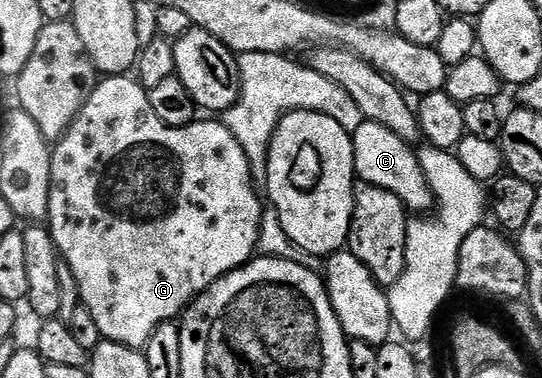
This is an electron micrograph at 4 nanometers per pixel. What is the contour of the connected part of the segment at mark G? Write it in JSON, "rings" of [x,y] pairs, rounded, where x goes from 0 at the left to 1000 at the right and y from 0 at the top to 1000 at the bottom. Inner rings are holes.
{"rings":[[[192,201],[192,204],[186,204],[186,206],[185,206],[185,209],[183,209],[183,214],[179,214],[179,220],[177,220],[177,228],[175,228],[175,233],[173,233],[173,235],[172,235],[172,238],[170,238],[170,251],[168,251],[168,254],[166,254],[166,257],[162,257],[162,262],[161,262],[161,265],[159,265],[159,275],[157,275],[157,278],[155,278],[155,283],[153,283],[153,286],[149,286],[149,288],[148,288],[148,302],[146,302],[146,304],[144,304],[144,307],[142,307],[142,310],[140,310],[140,312],[138,312],[138,317],[137,317],[137,320],[135,320],[135,323],[133,323],[133,331],[131,331],[131,333],[127,333],[127,336],[125,336],[125,344],[124,344],[124,349],[120,349],[120,354],[118,354],[118,360],[116,360],[116,365],[113,365],[113,368],[111,368],[111,373],[109,373],[109,376],[105,376],[105,378],[101,378],[101,384],[98,384],[98,386],[96,386],[96,389],[94,389],[94,402],[96,402],[96,442],[94,442],[94,444],[92,444],[92,550],[90,550],[90,553],[89,553],[89,574],[87,574],[87,579],[85,579],[85,595],[87,595],[87,603],[89,603],[89,608],[90,608],[90,611],[92,611],[92,614],[94,614],[94,619],[96,619],[96,632],[98,632],[98,635],[100,635],[100,646],[101,646],[101,648],[103,648],[103,659],[105,659],[105,664],[107,664],[107,669],[109,669],[109,675],[111,675],[111,680],[113,680],[113,685],[114,685],[114,690],[118,690],[118,693],[120,693],[120,696],[122,696],[122,698],[125,698],[125,701],[127,701],[127,704],[129,704],[129,717],[133,717],[133,722],[135,722],[135,730],[137,730],[137,741],[140,741],[140,743],[142,743],[142,762],[144,762],[144,767],[146,767],[146,796],[148,796],[148,799],[149,799],[149,802],[151,802],[151,807],[153,807],[153,810],[155,810],[155,812],[159,812],[159,817],[161,817],[161,820],[162,820],[162,823],[164,823],[164,825],[166,825],[166,836],[173,836],[173,857],[181,857],[181,878],[183,878],[183,881],[185,881],[185,892],[186,892],[186,897],[192,897],[192,899],[197,899],[197,902],[201,902],[201,905],[216,905],[216,907],[218,907],[218,910],[225,910],[225,913],[227,913],[227,915],[249,915],[249,918],[253,918],[253,921],[264,921],[264,918],[268,918],[268,915],[271,915],[271,910],[273,910],[273,902],[275,902],[275,899],[277,899],[277,889],[279,889],[279,886],[280,886],[280,884],[282,884],[282,881],[284,881],[284,878],[286,878],[286,876],[288,876],[288,870],[292,870],[292,865],[295,865],[295,862],[297,862],[297,857],[301,857],[301,852],[314,852],[314,849],[319,849],[319,847],[325,847],[325,844],[330,844],[330,841],[332,841],[332,839],[334,839],[334,833],[338,833],[338,828],[339,828],[339,823],[341,823],[341,820],[345,820],[345,817],[347,817],[347,812],[349,812],[349,810],[352,810],[352,807],[354,807],[354,799],[356,799],[356,794],[358,794],[358,791],[362,791],[362,788],[363,788],[363,786],[365,786],[365,783],[367,783],[367,778],[371,778],[371,772],[373,772],[373,770],[375,770],[375,767],[378,767],[378,765],[380,765],[380,762],[387,762],[387,751],[395,751],[395,749],[397,749],[397,746],[399,746],[399,743],[400,743],[400,741],[402,741],[402,738],[404,738],[404,735],[408,735],[408,733],[410,733],[410,728],[413,728],[413,725],[421,725],[421,722],[424,722],[424,717],[428,717],[428,714],[435,714],[435,712],[439,712],[439,706],[443,706],[443,704],[450,704],[450,701],[454,701],[454,696],[458,696],[458,693],[463,693],[463,690],[465,690],[465,685],[467,685],[467,680],[469,680],[469,675],[470,675],[470,672],[472,672],[472,669],[474,669],[474,661],[476,661],[476,653],[478,653],[478,648],[480,648],[480,595],[482,595],[482,593],[483,593],[483,582],[485,582],[485,579],[487,579],[487,571],[489,571],[489,563],[491,563],[491,545],[489,545],[489,537],[487,537],[487,534],[485,534],[485,532],[483,532],[483,524],[482,524],[482,534],[483,534],[483,537],[480,537],[480,524],[478,524],[478,519],[476,519],[476,516],[472,516],[472,503],[470,503],[470,497],[469,497],[469,495],[465,495],[465,489],[469,489],[469,474],[467,474],[467,468],[465,468],[465,447],[463,447],[463,444],[461,444],[461,434],[459,434],[459,431],[458,431],[458,426],[456,426],[456,423],[454,423],[454,402],[446,402],[446,381],[439,381],[439,370],[432,370],[432,360],[430,360],[430,357],[428,357],[428,354],[426,354],[426,349],[423,349],[423,347],[421,347],[421,341],[417,341],[417,336],[415,336],[415,333],[413,333],[413,325],[411,325],[411,320],[406,320],[406,317],[399,317],[399,323],[375,323],[375,317],[363,317],[363,320],[358,320],[358,323],[352,323],[352,328],[349,328],[349,331],[347,331],[347,333],[308,333],[308,331],[306,331],[306,325],[304,325],[304,323],[301,323],[301,320],[299,320],[299,317],[292,317],[292,307],[284,307],[284,286],[277,286],[277,265],[275,265],[275,262],[273,262],[273,241],[269,241],[269,238],[266,238],[266,235],[264,235],[264,233],[262,233],[262,230],[258,230],[258,222],[256,222],[256,217],[253,217],[253,214],[251,214],[251,209],[249,209],[249,204],[244,204],[244,201]]]}

